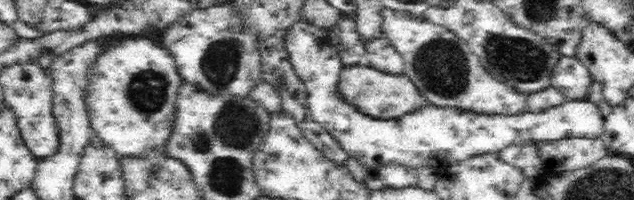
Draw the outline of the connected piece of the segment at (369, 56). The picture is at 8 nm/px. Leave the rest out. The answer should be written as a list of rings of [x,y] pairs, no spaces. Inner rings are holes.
[[[384,33],[364,41],[363,63],[387,73],[403,74],[404,59]]]

